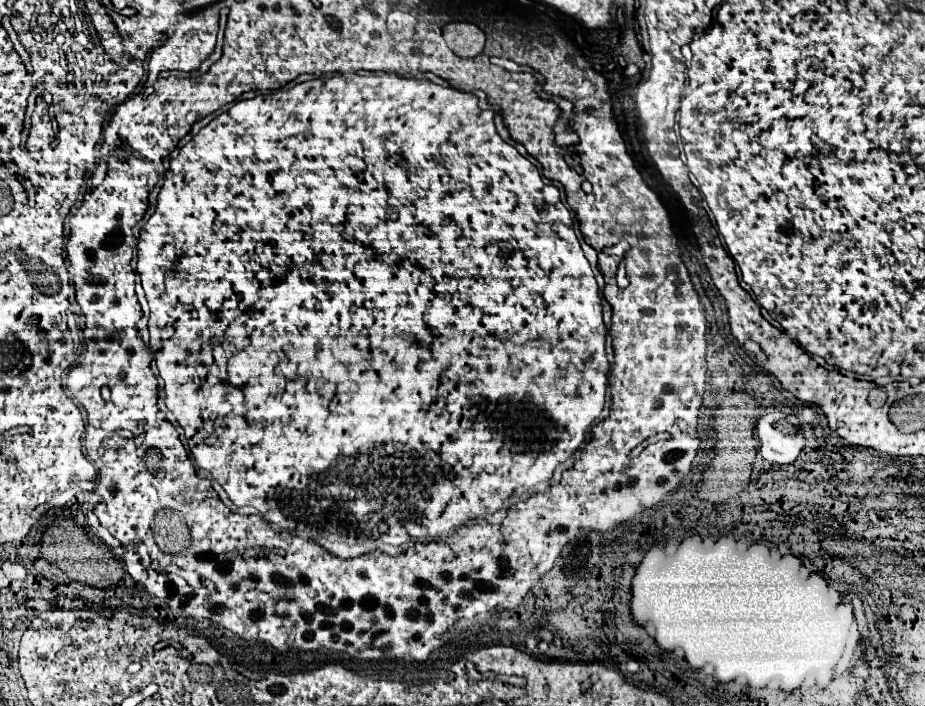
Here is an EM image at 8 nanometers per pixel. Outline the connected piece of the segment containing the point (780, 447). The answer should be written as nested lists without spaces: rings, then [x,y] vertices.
[[[773,410],[757,420],[757,438],[761,442],[759,452],[771,464],[793,464],[805,446],[805,438],[799,428],[785,420],[781,410]]]

